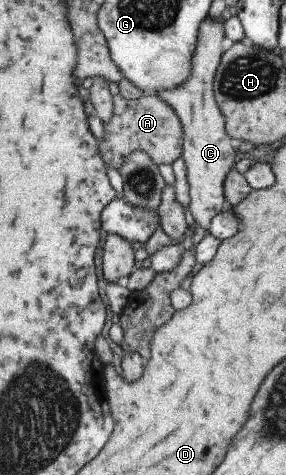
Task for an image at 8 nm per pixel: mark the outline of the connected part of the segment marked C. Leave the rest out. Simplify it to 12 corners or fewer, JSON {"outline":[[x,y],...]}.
{"outline":[[202,20],[189,77],[155,94],[183,128],[191,226],[224,208],[237,148],[214,96],[224,24]]}

